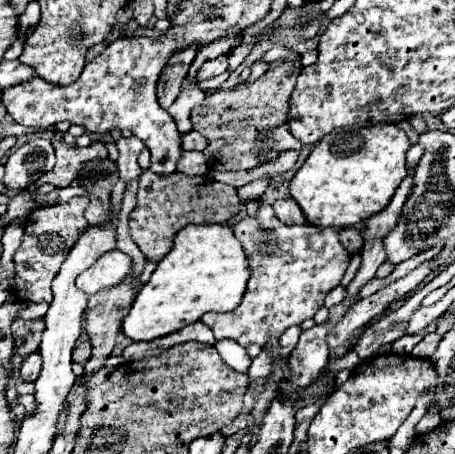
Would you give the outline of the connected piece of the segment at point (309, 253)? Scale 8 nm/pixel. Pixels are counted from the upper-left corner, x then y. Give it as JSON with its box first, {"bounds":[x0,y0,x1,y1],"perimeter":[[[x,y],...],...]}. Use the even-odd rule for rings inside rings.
{"bounds":[201,205,351,347],"perimeter":[[[261,205],[255,217],[241,219],[233,227],[233,233],[243,245],[243,251],[245,251],[249,267],[251,267],[251,277],[249,277],[247,291],[245,291],[243,301],[237,307],[237,311],[203,315],[201,321],[213,331],[215,339],[219,339],[219,341],[233,339],[241,347],[251,345],[251,343],[263,347],[263,345],[267,345],[269,337],[281,339],[285,329],[289,329],[293,325],[301,325],[305,319],[313,319],[317,309],[323,307],[325,295],[341,283],[341,279],[349,267],[351,253],[345,251],[345,247],[341,245],[337,229],[321,229],[321,227],[313,227],[313,225],[307,225],[307,227],[305,225],[285,225],[277,219],[273,207],[269,207],[269,205]]]}

